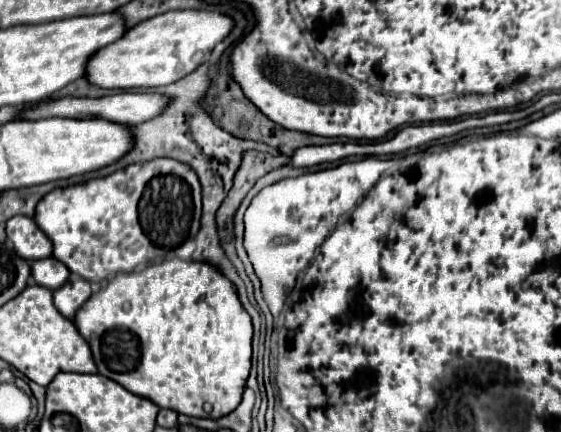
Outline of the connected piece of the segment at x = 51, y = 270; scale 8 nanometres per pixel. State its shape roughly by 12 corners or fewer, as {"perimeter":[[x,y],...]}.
{"perimeter":[[53,257],[33,261],[31,277],[37,285],[59,289],[71,275]]}

